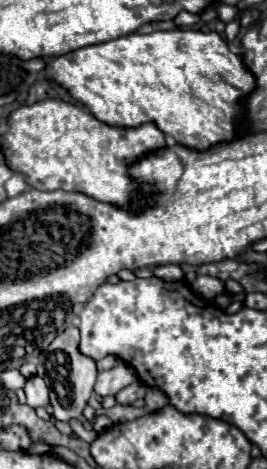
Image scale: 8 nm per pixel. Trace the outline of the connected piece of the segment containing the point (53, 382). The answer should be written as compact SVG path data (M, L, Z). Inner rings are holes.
M75 326L61 332L49 348L37 358L37 374L47 382L51 392L51 406L53 406L53 418L55 420L79 420L87 430L93 430L93 424L83 416L83 408L87 406L89 396L93 394L93 384L97 378L97 368L91 358L85 358L77 350L79 346L79 330Z

